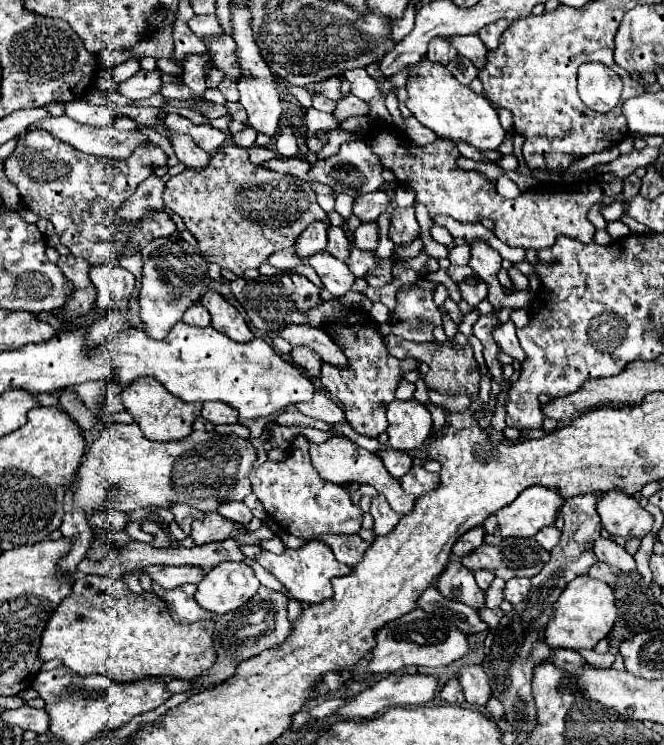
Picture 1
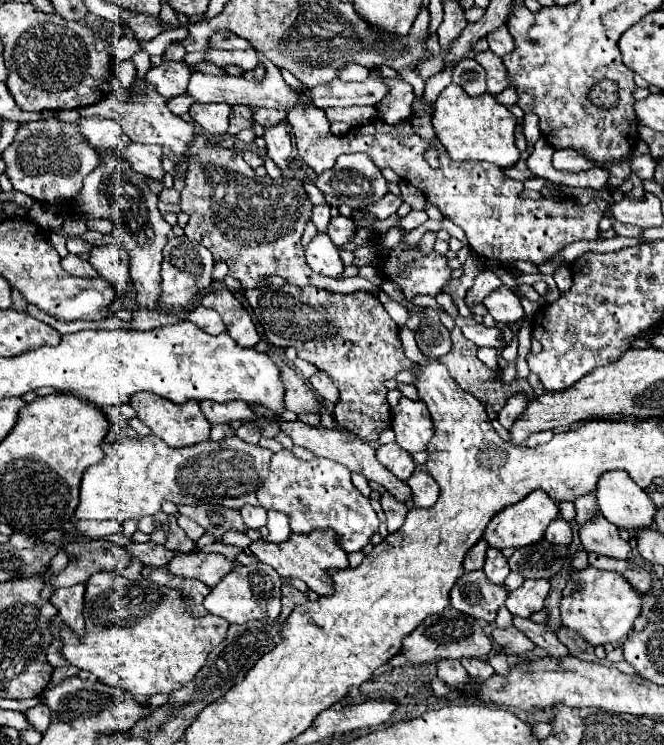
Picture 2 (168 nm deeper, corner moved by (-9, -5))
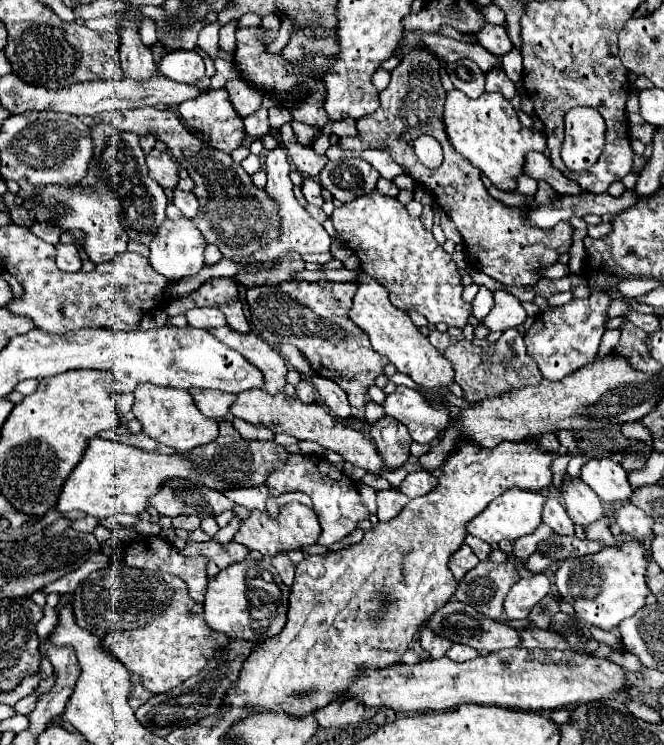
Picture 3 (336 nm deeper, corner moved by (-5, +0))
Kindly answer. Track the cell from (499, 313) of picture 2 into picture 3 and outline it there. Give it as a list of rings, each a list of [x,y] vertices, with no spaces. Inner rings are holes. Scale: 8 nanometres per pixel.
[[[495,290],[493,292],[493,308],[491,312],[483,318],[483,326],[489,330],[507,330],[507,328],[517,328],[525,322],[527,312],[523,310],[521,302],[507,290]]]

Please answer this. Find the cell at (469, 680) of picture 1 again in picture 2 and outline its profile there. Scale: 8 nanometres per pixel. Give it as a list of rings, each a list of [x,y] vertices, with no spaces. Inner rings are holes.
[[[463,657],[461,659],[461,665],[465,667],[465,671],[471,675],[471,677],[479,677],[479,679],[487,679],[493,675],[493,667],[483,661],[483,659],[469,659],[469,657]]]

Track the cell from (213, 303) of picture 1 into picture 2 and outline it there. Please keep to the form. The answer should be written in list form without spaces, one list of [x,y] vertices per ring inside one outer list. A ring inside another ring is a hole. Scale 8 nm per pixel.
[[[211,289],[201,297],[201,305],[207,309],[215,309],[225,325],[227,333],[241,345],[241,347],[253,347],[259,341],[259,335],[255,331],[255,325],[245,311],[245,307],[239,303],[239,299],[227,289]]]

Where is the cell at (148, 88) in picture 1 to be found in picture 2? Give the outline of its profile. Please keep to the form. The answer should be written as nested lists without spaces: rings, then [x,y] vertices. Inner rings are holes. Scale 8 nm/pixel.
[[[163,61],[159,67],[151,67],[145,79],[153,83],[165,99],[173,99],[187,89],[191,73],[193,67],[185,61]]]

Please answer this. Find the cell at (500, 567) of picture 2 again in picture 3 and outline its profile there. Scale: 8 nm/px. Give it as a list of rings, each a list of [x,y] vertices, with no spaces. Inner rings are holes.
[[[471,534],[465,538],[465,544],[471,546],[471,550],[475,552],[475,556],[479,556],[479,560],[483,560],[483,562],[489,560],[489,556],[491,556],[491,546],[489,546],[489,544],[485,544],[483,540],[477,540],[477,538],[471,536]]]

